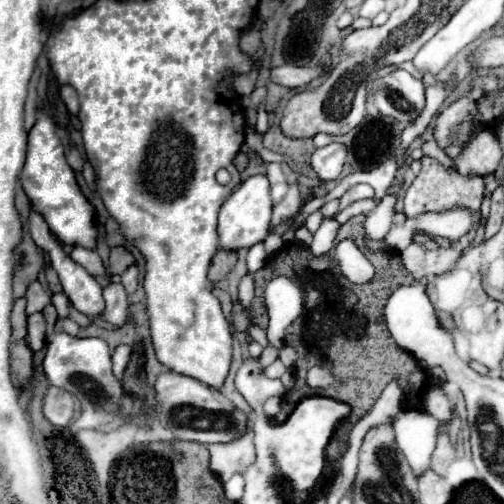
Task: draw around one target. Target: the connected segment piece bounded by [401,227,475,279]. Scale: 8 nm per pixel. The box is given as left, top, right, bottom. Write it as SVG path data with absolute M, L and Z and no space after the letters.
M475 227L471 229L469 235L465 235L461 241L457 241L453 245L453 249L437 249L437 251L425 251L423 247L407 247L403 257L403 265L407 267L407 271L415 277L433 277L439 273L449 271L455 261L459 259L461 251L469 245L469 241L475 237Z

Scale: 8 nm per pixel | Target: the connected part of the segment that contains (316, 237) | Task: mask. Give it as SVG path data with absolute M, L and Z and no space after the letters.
M325 217L321 227L313 233L313 243L311 243L311 253L315 255L325 255L333 245L335 245L335 237L337 237L337 231L339 231L339 223L333 217Z

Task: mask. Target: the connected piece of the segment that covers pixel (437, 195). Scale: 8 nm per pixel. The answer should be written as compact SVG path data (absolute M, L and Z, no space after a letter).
M421 159L423 169L411 183L411 187L405 191L405 213L407 215L417 215L423 211L443 211L451 209L455 205L459 207L469 207L473 211L479 211L481 207L481 197L483 197L483 179L481 177L463 177L463 175L451 175L441 163L435 159Z

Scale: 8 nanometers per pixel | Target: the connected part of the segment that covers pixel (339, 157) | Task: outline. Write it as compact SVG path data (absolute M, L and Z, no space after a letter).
M331 143L327 147L321 147L317 149L313 155L311 155L311 167L319 173L321 179L329 181L329 179L337 179L341 169L343 169L343 163L345 163L345 155L347 155L347 149L345 145L341 143Z

